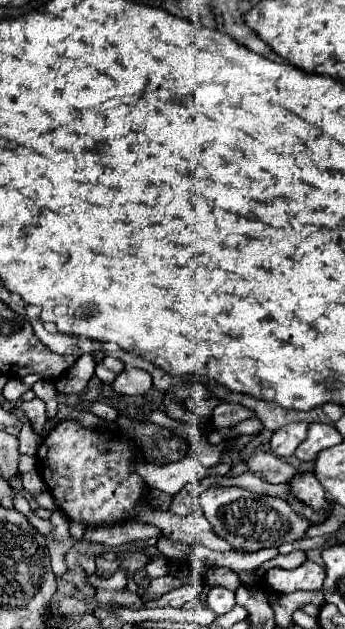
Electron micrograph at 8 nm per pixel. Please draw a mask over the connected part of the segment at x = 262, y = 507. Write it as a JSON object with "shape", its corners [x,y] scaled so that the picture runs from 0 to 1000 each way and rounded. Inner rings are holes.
{"shape":[[[641,774],[594,781],[577,790],[577,800],[594,812],[600,828],[629,854],[670,863],[681,873],[704,873],[716,879],[739,879],[774,870],[814,870],[820,863],[849,863],[884,854],[890,841],[907,831],[872,822],[826,793],[786,790],[786,787],[745,787],[704,774]]]}

